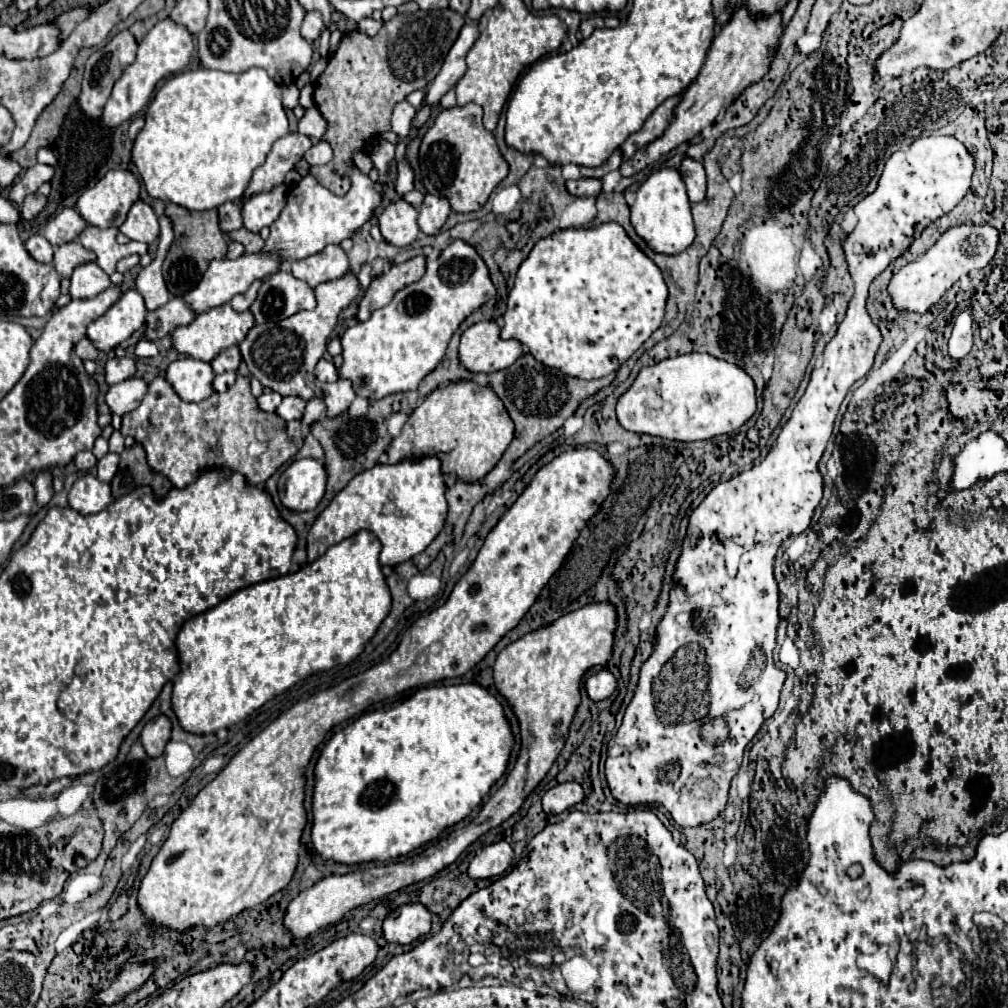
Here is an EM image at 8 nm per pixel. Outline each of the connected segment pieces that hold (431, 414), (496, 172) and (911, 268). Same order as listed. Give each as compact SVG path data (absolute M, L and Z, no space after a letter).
M457 382L433 390L423 400L405 422L401 434L389 444L387 456L389 464L397 464L405 458L437 456L443 474L453 474L463 482L479 482L497 466L511 440L513 422L497 394L493 394L489 386Z
M473 102L463 108L453 106L441 110L421 142L419 166L423 174L423 184L429 194L441 194L449 198L455 212L479 210L487 202L491 190L509 172L509 166L501 158L493 134L485 130L481 118L483 108Z
M989 224L981 226L955 226L949 228L921 258L905 264L889 282L889 298L899 312L917 312L925 314L931 306L935 306L941 296L957 282L963 274L973 268L983 268L991 262L999 236L997 230Z

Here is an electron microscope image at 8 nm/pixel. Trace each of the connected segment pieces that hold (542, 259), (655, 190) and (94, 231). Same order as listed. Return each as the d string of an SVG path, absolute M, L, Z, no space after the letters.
M599 224L595 228L567 228L567 230L557 230L551 236L539 240L531 254L527 256L527 260L519 266L517 270L517 278L515 278L515 286L509 292L507 298L507 312L503 314L503 328L501 328L501 338L503 340L519 340L525 350L541 364L561 370L567 376L573 378L581 378L581 380L595 380L595 378L603 378L605 374L615 372L621 364L627 362L627 358L661 326L663 314L665 314L665 300L667 300L667 286L663 282L663 276L659 272L659 268L633 244L633 240L627 236L627 232L615 224Z
M661 168L639 186L635 202L631 206L631 226L647 242L647 246L659 254L681 254L693 244L695 228L691 218L691 204L681 174L677 170Z
M87 226L81 236L79 236L79 242L95 252L97 256L97 266L101 266L107 274L113 274L115 272L115 264L125 258L125 256L131 256L131 254L145 254L147 252L147 244L145 242L127 242L127 244L119 244L117 242L117 236L119 234L119 228L111 227L101 230L97 226Z

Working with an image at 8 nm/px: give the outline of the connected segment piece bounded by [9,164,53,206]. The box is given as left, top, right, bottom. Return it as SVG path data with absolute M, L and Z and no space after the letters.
M35 164L29 170L25 170L25 174L21 178L17 178L17 182L9 188L9 200L15 202L17 206L23 204L23 198L29 194L35 194L37 188L43 182L49 182L53 178L53 166L45 166L45 164Z

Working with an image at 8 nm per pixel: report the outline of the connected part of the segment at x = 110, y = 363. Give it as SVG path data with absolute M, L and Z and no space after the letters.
M111 358L107 360L105 364L105 380L109 386L117 384L117 382L123 382L127 378L133 378L137 372L137 366L135 366L135 358Z

